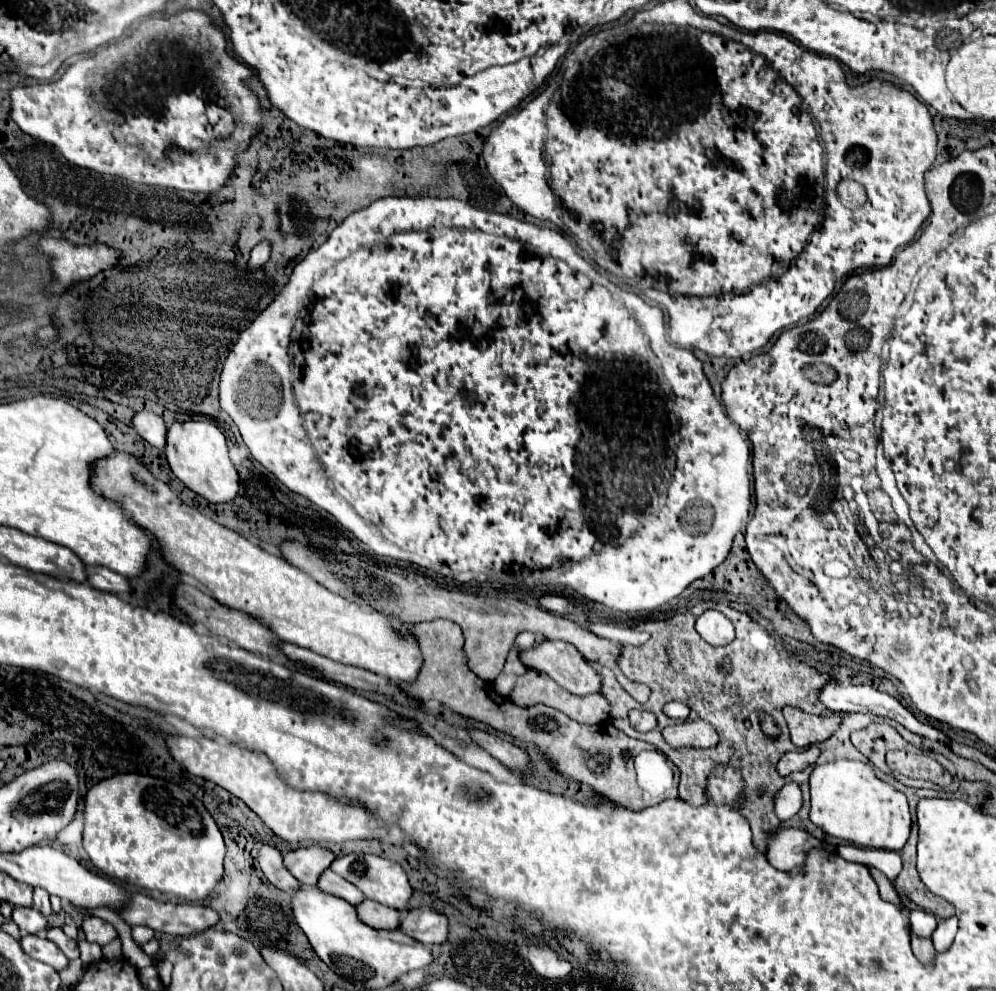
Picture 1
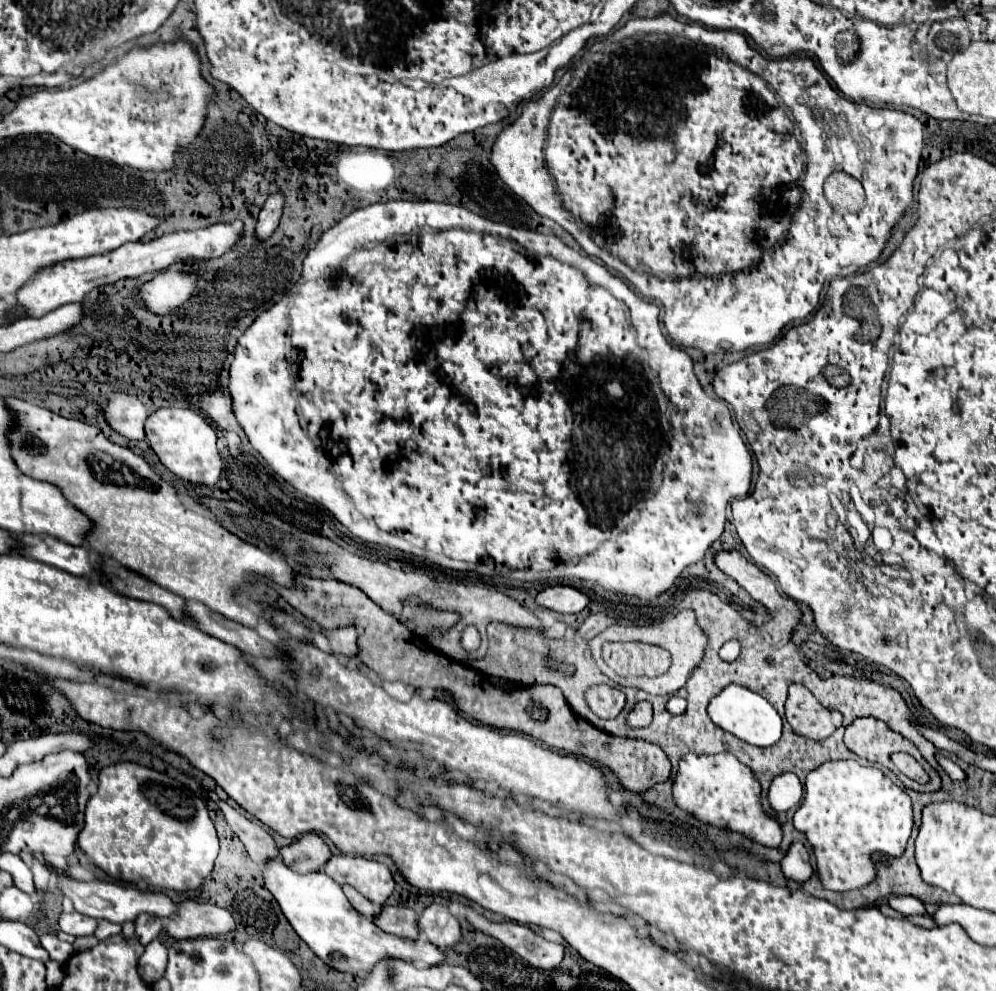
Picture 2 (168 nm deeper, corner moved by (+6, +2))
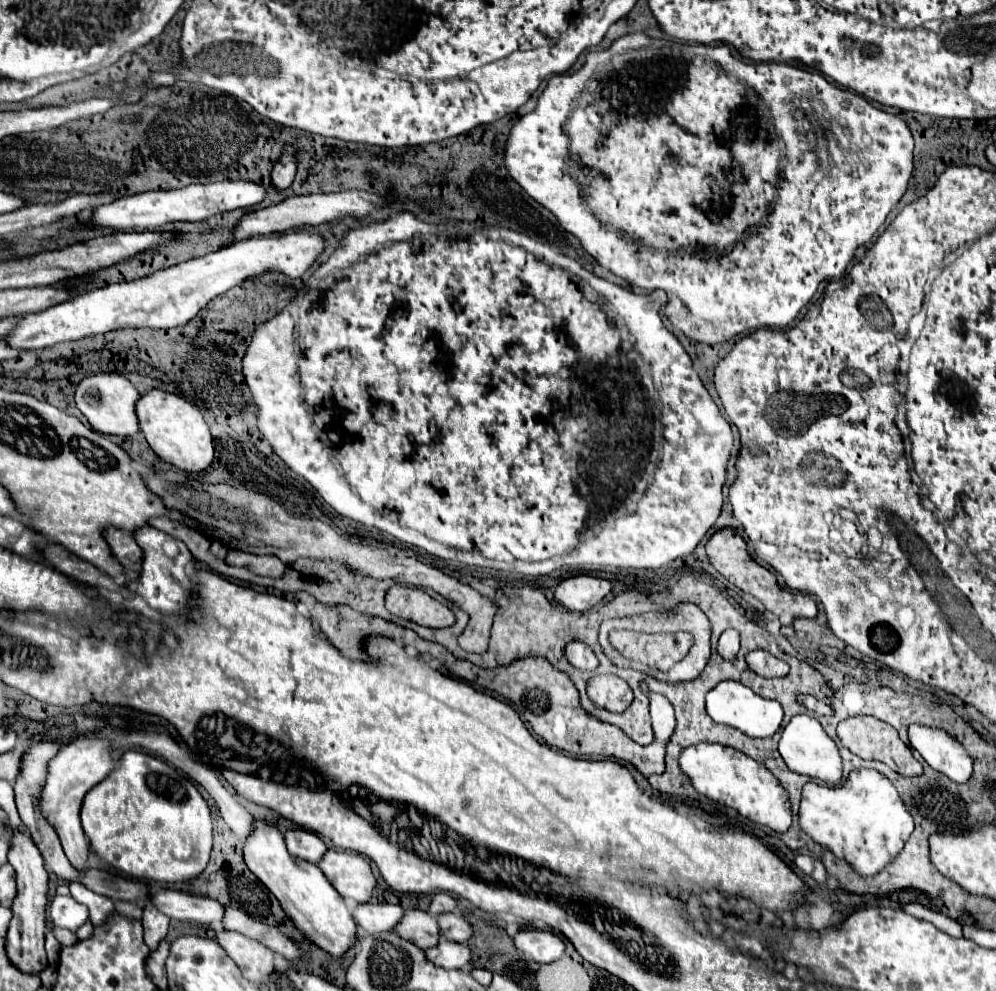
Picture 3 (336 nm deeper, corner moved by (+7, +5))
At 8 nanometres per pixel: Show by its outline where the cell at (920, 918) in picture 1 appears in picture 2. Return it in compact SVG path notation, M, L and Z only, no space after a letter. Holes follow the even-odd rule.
M891 897L891 899L889 899L889 905L891 905L895 911L903 913L905 917L927 915L925 905L923 905L919 899L915 899L915 897Z

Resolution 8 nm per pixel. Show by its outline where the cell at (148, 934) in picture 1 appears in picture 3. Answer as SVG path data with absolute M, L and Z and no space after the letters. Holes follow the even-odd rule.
M144 906L144 916L142 916L142 926L144 926L144 942L150 950L156 950L160 940L166 938L170 918L166 914L160 914L156 906Z

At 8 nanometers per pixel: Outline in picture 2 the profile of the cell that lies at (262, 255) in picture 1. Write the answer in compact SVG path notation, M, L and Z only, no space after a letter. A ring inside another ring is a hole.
M271 195L269 201L263 205L261 213L259 213L259 221L255 227L255 235L257 239L267 239L275 233L277 225L279 225L279 217L281 217L281 209L283 209L283 195Z

